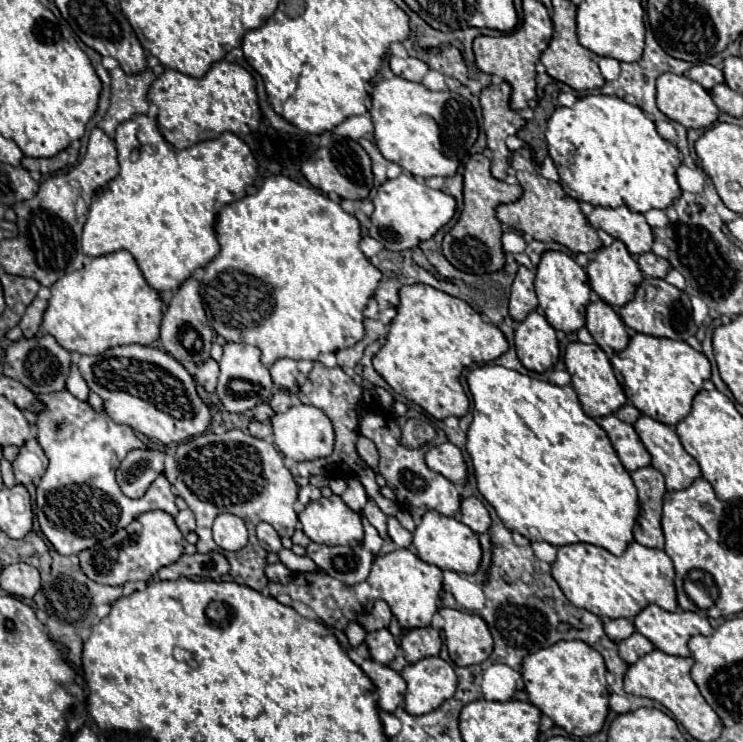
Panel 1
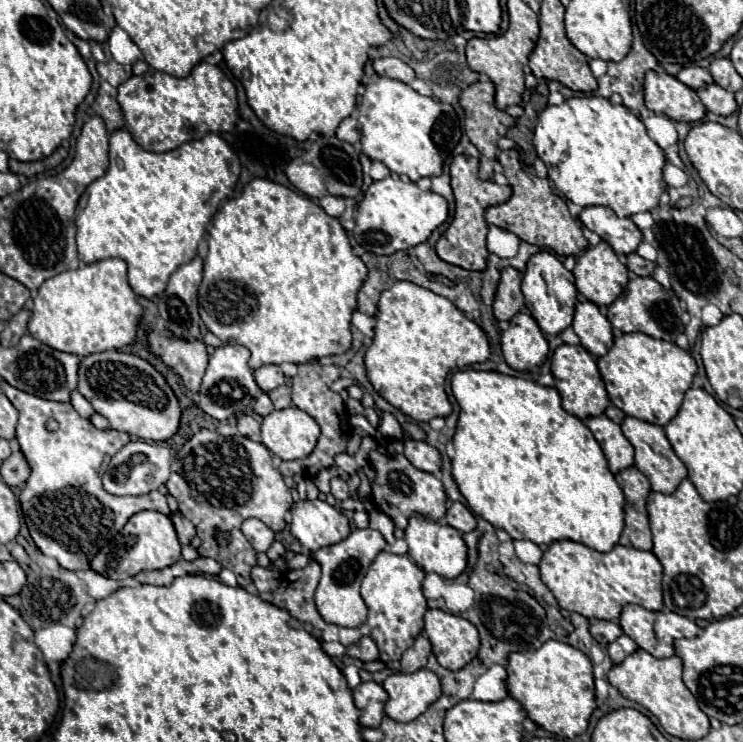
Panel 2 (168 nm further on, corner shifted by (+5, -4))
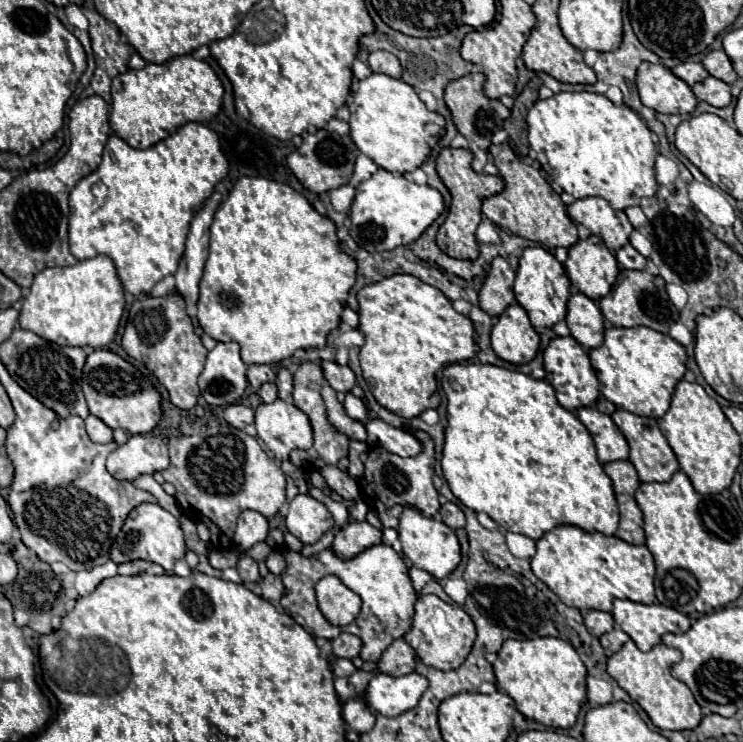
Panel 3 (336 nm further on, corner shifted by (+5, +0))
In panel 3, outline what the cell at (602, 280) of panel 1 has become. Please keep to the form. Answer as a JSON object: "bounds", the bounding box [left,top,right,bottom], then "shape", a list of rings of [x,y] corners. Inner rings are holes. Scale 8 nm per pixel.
{"bounds":[564,235,620,301],"shape":[[[590,235],[588,239],[574,243],[568,249],[564,269],[572,285],[594,301],[608,295],[620,271],[616,257],[608,251],[598,235]]]}

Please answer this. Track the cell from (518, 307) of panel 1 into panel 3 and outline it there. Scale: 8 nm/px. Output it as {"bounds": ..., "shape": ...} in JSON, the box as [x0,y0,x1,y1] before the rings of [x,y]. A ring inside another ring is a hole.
{"bounds":[478,257,514,317],"shape":[[[494,257],[490,271],[486,275],[486,281],[478,293],[478,303],[482,311],[486,311],[490,317],[498,317],[506,311],[508,305],[514,303],[514,269],[508,265],[504,257]]]}

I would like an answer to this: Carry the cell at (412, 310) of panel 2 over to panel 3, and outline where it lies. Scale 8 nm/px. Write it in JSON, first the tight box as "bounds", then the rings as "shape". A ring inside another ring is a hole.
{"bounds":[358,275,476,419],"shape":[[[392,275],[384,277],[378,283],[366,285],[358,291],[358,331],[364,333],[366,343],[360,349],[360,367],[362,377],[368,383],[374,399],[388,411],[412,419],[418,417],[424,409],[436,409],[440,405],[436,371],[444,365],[472,359],[476,353],[476,343],[472,339],[474,325],[468,317],[454,311],[450,299],[436,287],[416,279],[414,275]]]}

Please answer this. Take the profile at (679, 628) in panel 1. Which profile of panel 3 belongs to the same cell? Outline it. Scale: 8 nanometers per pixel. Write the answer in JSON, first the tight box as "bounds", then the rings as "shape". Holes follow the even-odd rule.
{"bounds":[612,599,690,651],"shape":[[[616,599],[612,617],[640,651],[650,651],[664,633],[684,633],[690,627],[688,617],[672,607],[642,605],[630,599]]]}

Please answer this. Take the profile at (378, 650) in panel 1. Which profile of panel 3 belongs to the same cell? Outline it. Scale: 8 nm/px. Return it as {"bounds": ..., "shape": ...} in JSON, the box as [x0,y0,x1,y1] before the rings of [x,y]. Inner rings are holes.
{"bounds":[330,633,362,659],"shape":[[[340,633],[336,639],[330,641],[332,645],[332,653],[336,657],[346,657],[346,659],[352,659],[360,653],[360,647],[362,647],[362,641],[352,635],[352,633]]]}

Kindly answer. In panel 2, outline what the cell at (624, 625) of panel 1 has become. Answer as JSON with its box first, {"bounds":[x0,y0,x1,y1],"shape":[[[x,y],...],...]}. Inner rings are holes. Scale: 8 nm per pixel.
{"bounds":[590,621,622,647],"shape":[[[592,621],[590,633],[602,647],[608,647],[622,635],[622,627],[616,621]]]}

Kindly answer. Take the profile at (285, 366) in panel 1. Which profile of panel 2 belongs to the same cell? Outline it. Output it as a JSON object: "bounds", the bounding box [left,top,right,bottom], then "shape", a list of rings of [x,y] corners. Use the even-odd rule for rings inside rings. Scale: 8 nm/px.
{"bounds":[254,365,288,393],"shape":[[[264,365],[264,367],[256,369],[254,371],[254,379],[256,379],[258,387],[262,391],[266,391],[266,393],[272,391],[272,389],[276,389],[276,387],[280,387],[280,385],[286,385],[288,383],[288,379],[282,373],[280,365]]]}

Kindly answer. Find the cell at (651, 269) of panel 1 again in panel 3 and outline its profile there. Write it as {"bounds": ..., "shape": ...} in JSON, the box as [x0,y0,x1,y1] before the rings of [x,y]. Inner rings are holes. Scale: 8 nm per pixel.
{"bounds":[616,245,646,269],"shape":[[[624,245],[616,251],[616,261],[624,269],[646,269],[646,257],[642,257],[632,245]]]}

